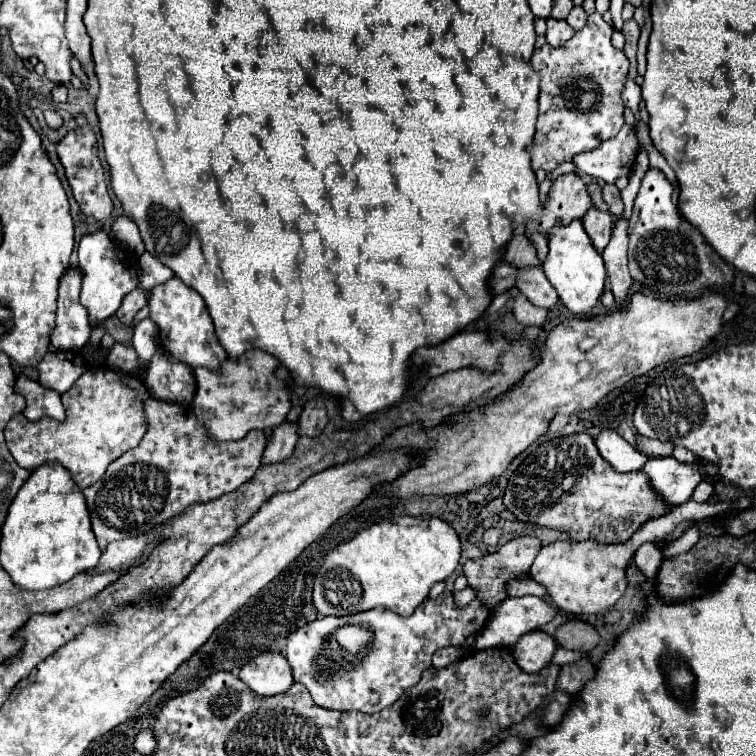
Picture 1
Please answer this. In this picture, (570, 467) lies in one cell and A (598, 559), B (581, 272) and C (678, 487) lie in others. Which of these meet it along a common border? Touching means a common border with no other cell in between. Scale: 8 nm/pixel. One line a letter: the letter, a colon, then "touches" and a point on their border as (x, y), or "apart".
A: touches (629, 538)
B: apart
C: touches (654, 489)

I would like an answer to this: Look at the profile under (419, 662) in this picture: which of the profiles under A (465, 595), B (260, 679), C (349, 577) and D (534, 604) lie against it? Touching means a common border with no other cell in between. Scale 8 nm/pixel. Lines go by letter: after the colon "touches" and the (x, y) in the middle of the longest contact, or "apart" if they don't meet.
A: touches (460, 605)
B: touches (289, 666)
C: touches (376, 607)
D: touches (486, 622)

